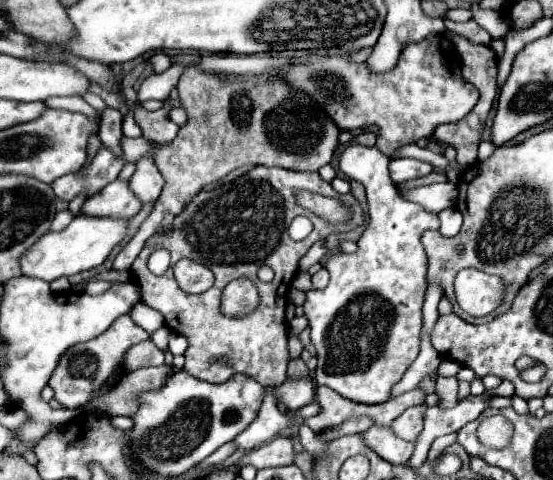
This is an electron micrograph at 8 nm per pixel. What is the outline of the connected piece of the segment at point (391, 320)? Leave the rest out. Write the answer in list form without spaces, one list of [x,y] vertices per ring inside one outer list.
[[[350,144],[340,154],[340,170],[348,178],[364,184],[370,222],[358,240],[356,254],[334,254],[328,258],[326,270],[330,272],[330,282],[324,290],[312,290],[306,294],[304,312],[310,320],[310,336],[318,352],[316,384],[330,386],[332,390],[354,402],[378,404],[390,398],[392,386],[400,382],[400,378],[420,352],[418,334],[422,328],[422,304],[428,266],[428,258],[420,238],[422,232],[438,228],[440,222],[436,214],[430,214],[422,206],[410,204],[408,200],[400,198],[394,182],[388,176],[388,158],[382,156],[376,146],[368,148],[360,144]]]

